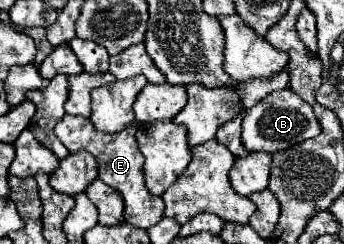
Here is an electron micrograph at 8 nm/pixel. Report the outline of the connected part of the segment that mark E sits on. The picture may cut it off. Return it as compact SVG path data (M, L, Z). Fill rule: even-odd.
M64 116L60 120L60 124L56 124L56 136L60 138L60 142L70 150L70 152L80 152L86 150L90 152L100 166L100 180L104 180L108 186L112 186L114 190L118 190L124 198L124 218L128 224L136 226L136 228L146 228L146 226L154 226L156 222L160 222L160 218L164 216L164 200L160 196L152 196L148 194L148 188L144 184L144 174L142 174L142 152L138 148L136 142L136 124L126 126L124 130L116 132L116 134L108 134L108 132L100 132L92 126L90 118L82 118L82 116Z

